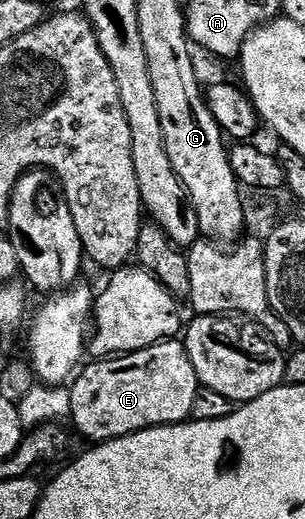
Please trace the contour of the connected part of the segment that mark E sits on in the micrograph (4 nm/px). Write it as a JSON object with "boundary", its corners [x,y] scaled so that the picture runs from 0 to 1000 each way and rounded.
{"boundary":[[[534,655],[430,682],[298,699],[298,705],[266,707],[226,746],[226,811],[243,813],[246,825],[285,844],[285,854],[380,848],[452,829],[564,821],[623,805],[630,771],[643,771],[656,738],[643,709],[630,709],[630,694],[593,657]]]}

